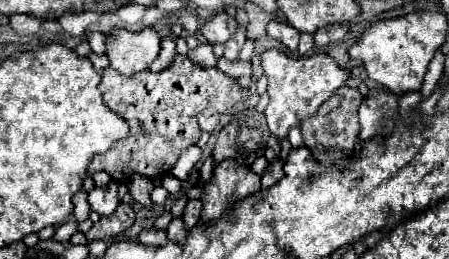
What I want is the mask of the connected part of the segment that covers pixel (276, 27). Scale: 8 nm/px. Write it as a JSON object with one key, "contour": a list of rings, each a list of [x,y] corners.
{"contour":[[[270,22],[268,24],[268,36],[282,42],[290,52],[296,52],[298,48],[298,38],[300,38],[300,32],[296,28],[292,28],[290,24],[282,24],[282,22]]]}

